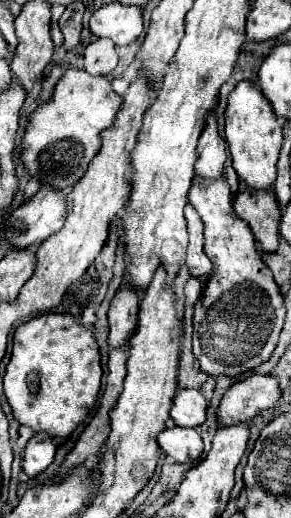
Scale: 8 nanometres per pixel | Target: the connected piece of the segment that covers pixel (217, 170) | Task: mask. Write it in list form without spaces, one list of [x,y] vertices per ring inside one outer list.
[[[216,108],[210,112],[210,120],[206,120],[206,128],[198,140],[198,162],[196,174],[204,178],[220,178],[224,176],[224,162],[226,162],[226,144],[218,132],[218,118]]]

